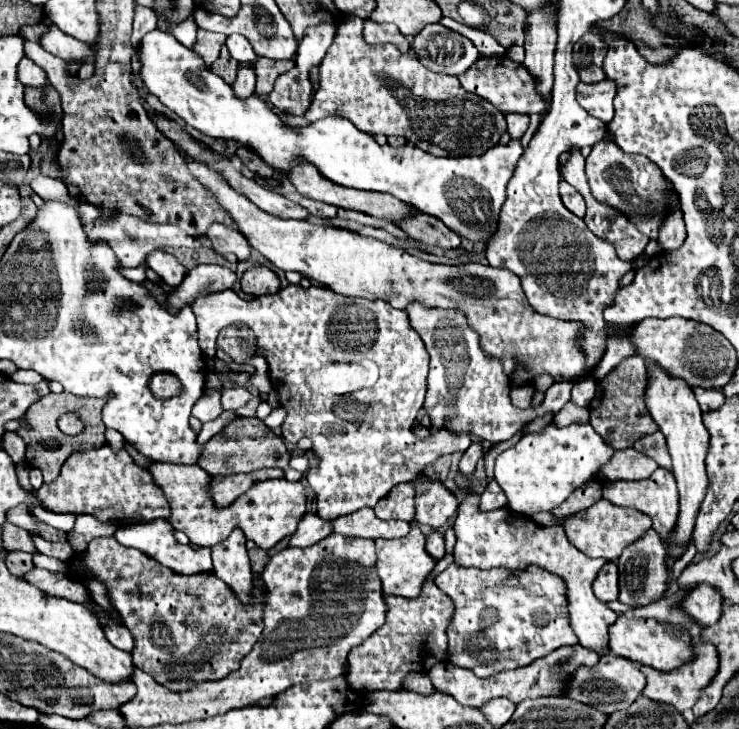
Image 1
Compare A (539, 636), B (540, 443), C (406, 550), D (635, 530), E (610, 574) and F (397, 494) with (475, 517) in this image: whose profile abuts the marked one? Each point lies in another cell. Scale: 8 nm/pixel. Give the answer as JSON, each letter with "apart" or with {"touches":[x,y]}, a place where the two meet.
{"A":{"touches":[525,568]},"B":{"touches":[519,515]},"C":"apart","D":{"touches":[577,548]},"E":{"touches":[592,587]},"F":"apart"}

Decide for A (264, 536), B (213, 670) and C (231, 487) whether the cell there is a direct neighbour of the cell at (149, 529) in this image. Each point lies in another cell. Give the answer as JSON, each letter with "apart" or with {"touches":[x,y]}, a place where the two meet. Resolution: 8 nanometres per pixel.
{"A":{"touches":[204,545]},"B":{"touches":[157,560]},"C":"apart"}

